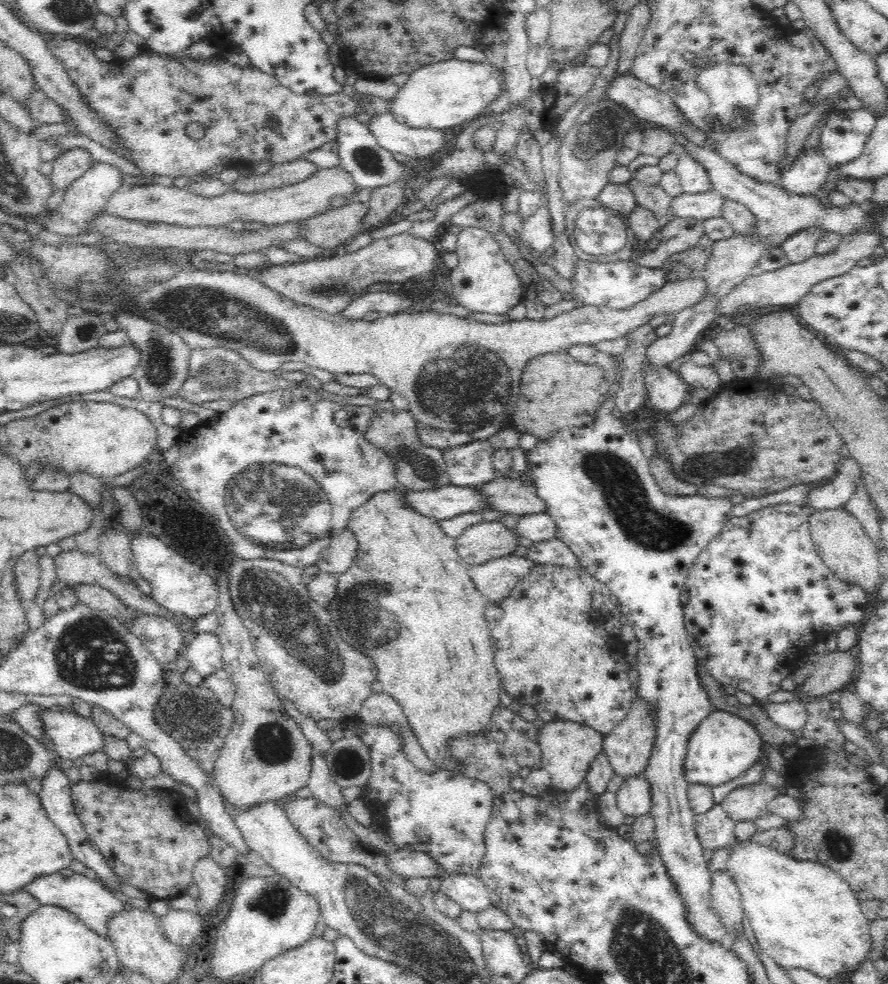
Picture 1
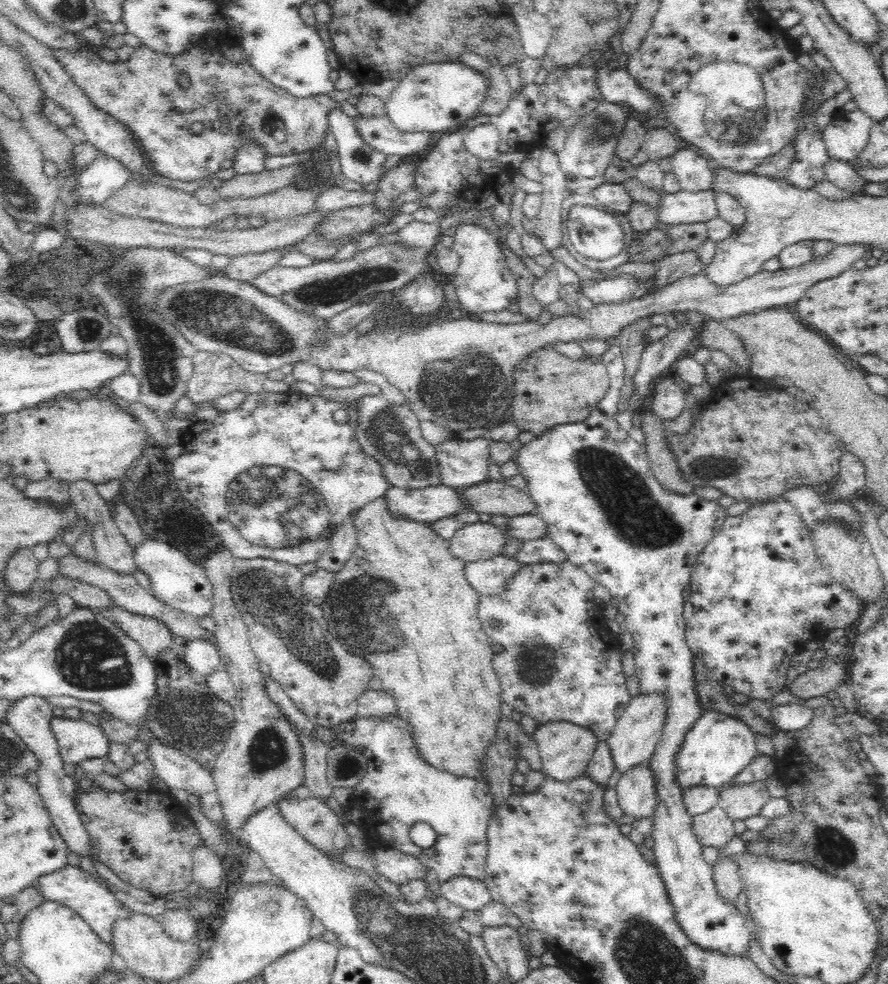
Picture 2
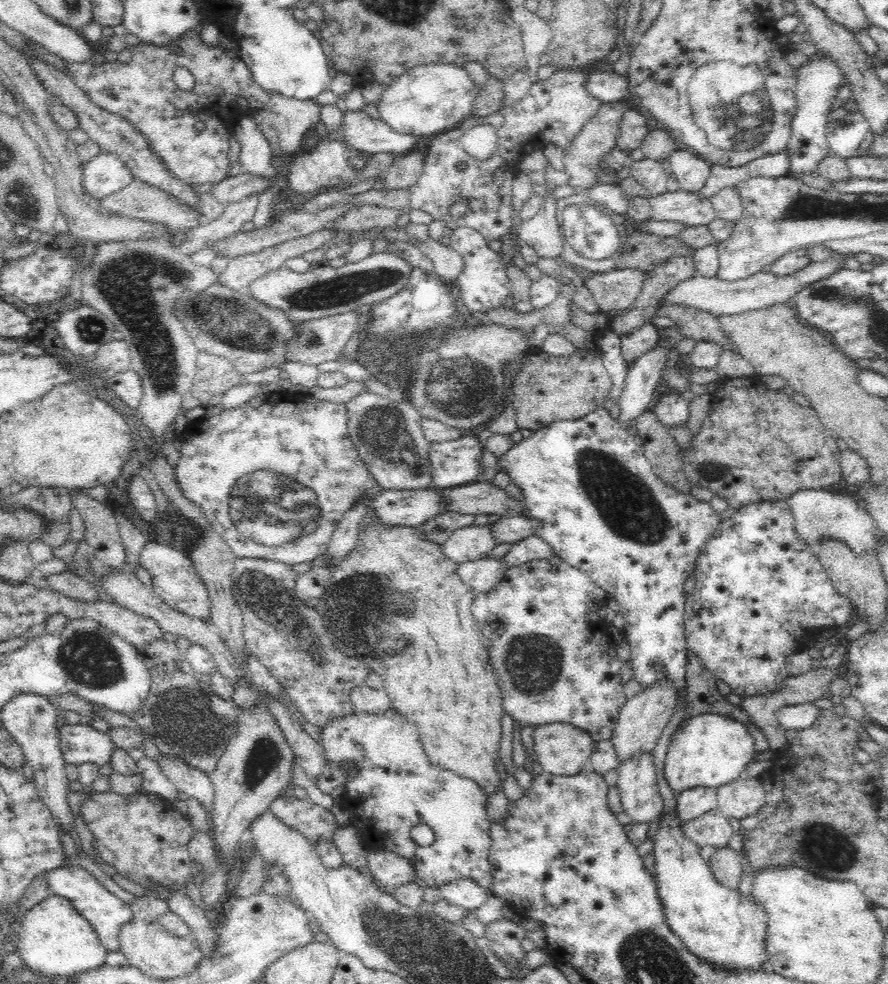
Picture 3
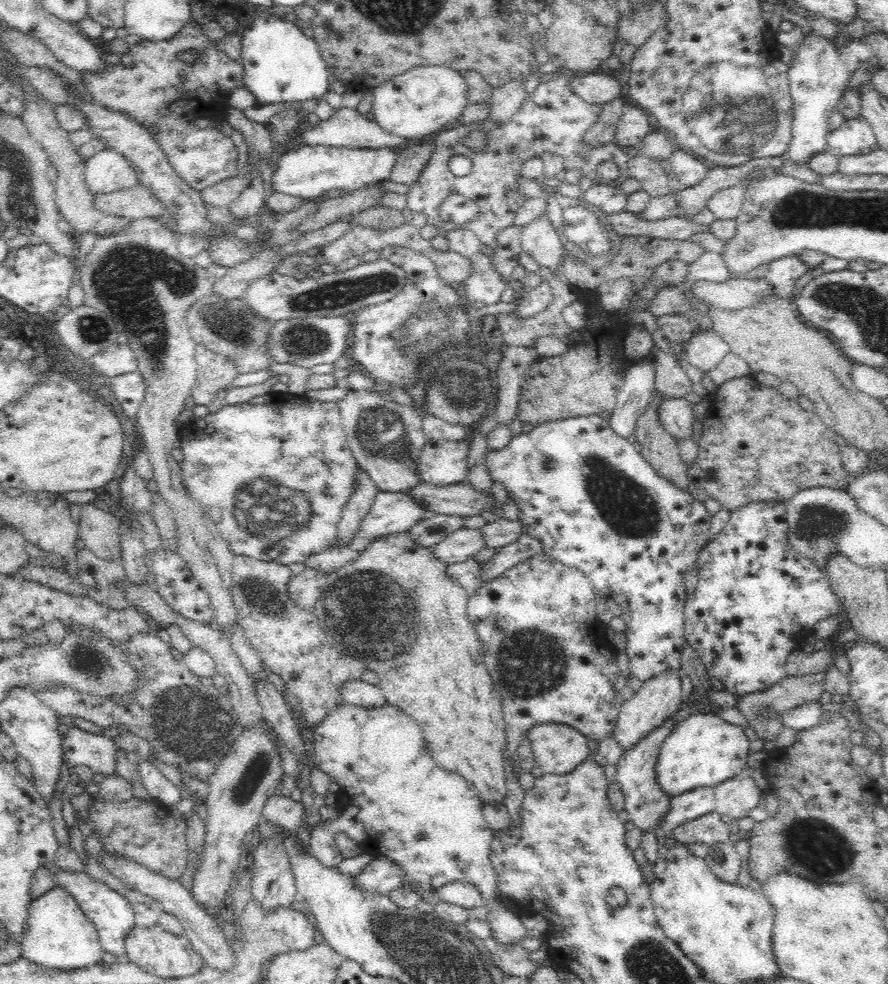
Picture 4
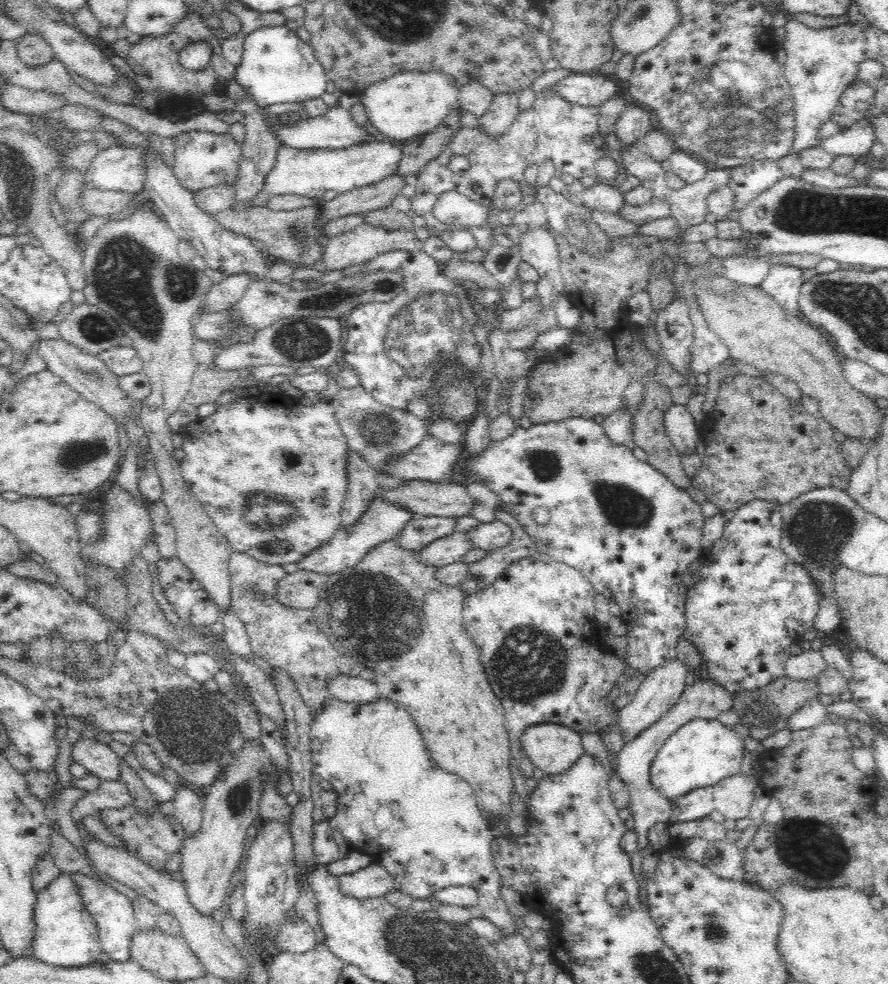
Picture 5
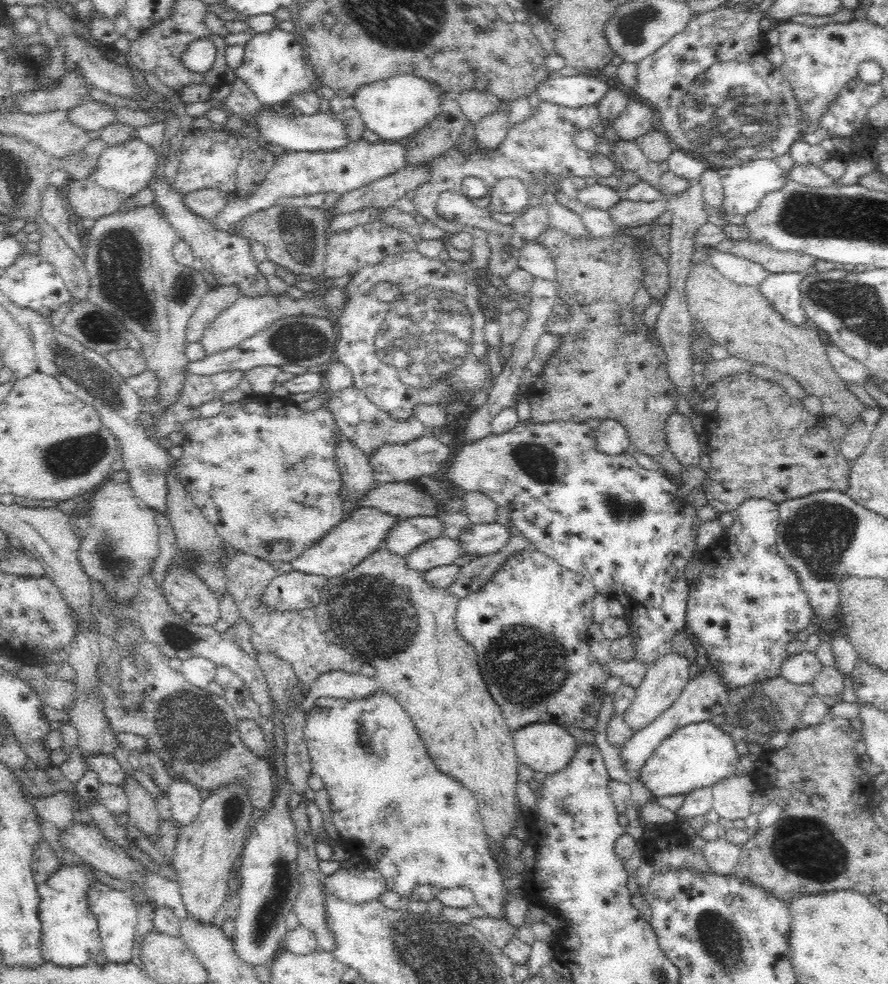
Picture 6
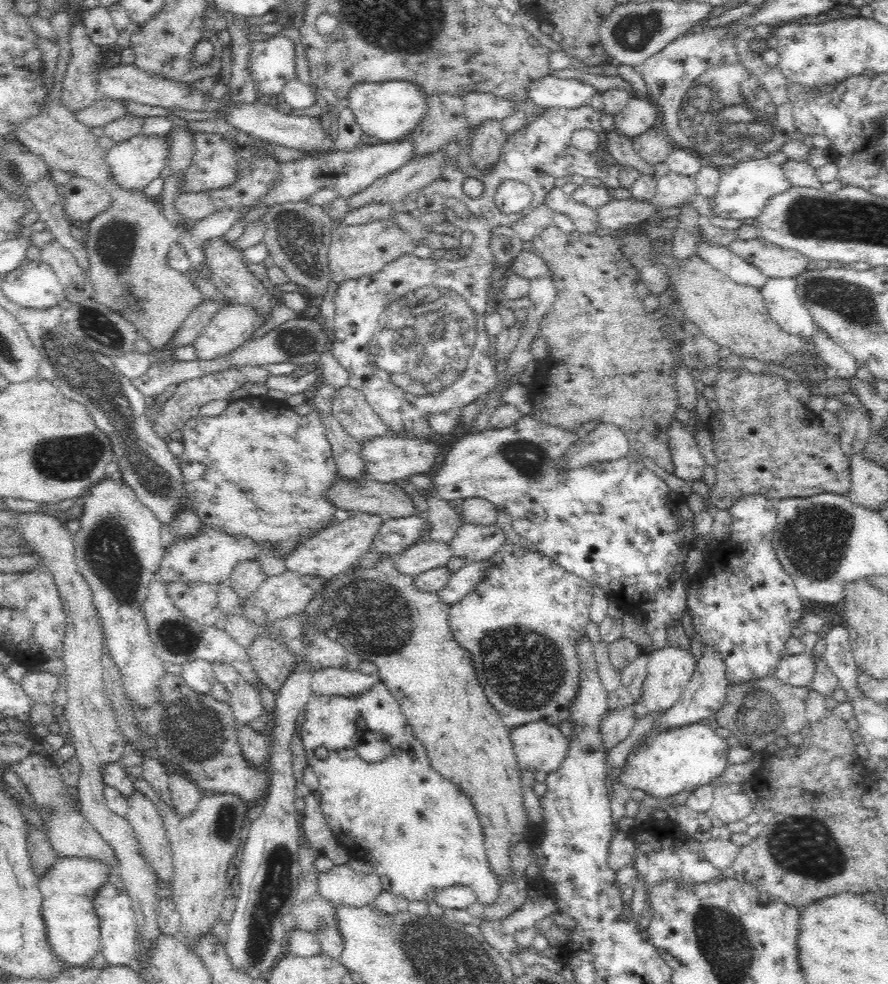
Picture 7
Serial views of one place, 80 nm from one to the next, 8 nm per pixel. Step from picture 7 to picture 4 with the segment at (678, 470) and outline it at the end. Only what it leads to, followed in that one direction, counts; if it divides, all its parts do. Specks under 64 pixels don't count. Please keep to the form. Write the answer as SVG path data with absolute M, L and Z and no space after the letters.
M684 397L664 399L658 408L658 420L672 439L677 441L692 438L694 411Z

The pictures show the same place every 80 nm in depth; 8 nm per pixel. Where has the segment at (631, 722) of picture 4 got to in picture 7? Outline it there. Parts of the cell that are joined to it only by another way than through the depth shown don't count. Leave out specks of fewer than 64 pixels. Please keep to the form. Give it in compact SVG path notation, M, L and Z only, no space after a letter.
M666 645L664 648L655 650L648 657L647 674L642 686L642 697L638 702L631 705L636 720L650 712L668 710L683 694L697 665L690 648L684 649Z

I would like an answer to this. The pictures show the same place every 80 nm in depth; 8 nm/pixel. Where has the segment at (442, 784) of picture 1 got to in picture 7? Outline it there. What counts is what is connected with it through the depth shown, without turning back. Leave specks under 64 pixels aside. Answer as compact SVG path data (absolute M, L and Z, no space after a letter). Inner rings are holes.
M378 681L372 688L356 696L328 696L311 694L304 708L306 721L301 728L303 747L308 763L318 777L320 810L332 837L347 848L349 855L358 860L371 863L374 872L381 878L383 890L405 898L407 901L433 902L435 894L443 888L465 884L476 893L481 904L492 904L499 895L502 881L491 871L486 860L485 836L478 822L478 814L470 798L458 790L452 782L440 778L430 768L426 748L416 738L412 727L407 723L400 710L400 703L394 695ZM378 731L384 734L392 745L394 766L368 764L360 759L357 746L363 734ZM324 746L328 750L326 760L314 756L315 748Z

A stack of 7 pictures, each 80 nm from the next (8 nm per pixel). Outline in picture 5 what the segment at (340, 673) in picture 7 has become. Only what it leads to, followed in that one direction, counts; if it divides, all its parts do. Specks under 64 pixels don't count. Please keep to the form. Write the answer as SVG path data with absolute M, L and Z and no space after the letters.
M336 675L327 682L331 696L351 703L368 704L381 696L375 681L362 677Z

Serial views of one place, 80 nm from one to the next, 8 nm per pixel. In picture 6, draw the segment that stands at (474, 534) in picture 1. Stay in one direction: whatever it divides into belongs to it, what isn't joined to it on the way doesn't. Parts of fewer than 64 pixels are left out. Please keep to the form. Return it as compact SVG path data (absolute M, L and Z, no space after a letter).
M436 538L422 544L418 549L406 555L406 564L412 570L430 570L439 566L451 565L462 556L458 538Z

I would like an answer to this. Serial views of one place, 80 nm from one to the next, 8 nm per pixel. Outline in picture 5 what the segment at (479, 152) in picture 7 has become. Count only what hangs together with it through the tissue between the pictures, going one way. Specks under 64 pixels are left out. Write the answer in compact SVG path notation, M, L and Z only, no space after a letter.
M500 92L494 94L492 104L488 110L479 117L479 128L486 135L498 137L504 135L514 122L518 110L518 92Z

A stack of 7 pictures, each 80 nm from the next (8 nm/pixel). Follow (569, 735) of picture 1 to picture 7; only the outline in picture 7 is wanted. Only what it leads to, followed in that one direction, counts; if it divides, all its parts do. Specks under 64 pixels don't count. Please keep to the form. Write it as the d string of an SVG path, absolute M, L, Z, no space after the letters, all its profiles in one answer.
M534 721L511 729L512 746L518 767L534 772L558 770L567 758L569 737L557 725Z

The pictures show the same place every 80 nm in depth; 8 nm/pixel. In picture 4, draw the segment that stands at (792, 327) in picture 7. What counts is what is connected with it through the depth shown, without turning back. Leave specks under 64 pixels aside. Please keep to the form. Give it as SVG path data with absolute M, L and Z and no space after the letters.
M794 254L772 261L765 280L768 285L774 287L774 296L782 300L793 300L796 282L807 270L809 268L801 258Z

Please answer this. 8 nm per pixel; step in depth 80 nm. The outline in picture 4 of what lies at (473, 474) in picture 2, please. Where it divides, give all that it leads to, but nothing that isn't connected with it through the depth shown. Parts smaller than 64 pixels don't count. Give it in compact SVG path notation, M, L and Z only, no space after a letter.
M468 438L458 441L426 439L415 460L420 479L436 486L464 483L468 476Z

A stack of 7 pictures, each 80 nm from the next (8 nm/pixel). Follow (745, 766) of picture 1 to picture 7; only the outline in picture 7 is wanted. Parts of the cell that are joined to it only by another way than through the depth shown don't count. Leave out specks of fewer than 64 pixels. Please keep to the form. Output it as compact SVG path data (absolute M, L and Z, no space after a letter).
M705 722L679 726L665 731L661 730L659 733L650 733L648 731L645 745L638 747L627 756L626 764L624 764L622 773L620 773L617 780L626 788L643 790L645 794L654 796L654 798L668 798L668 796L678 794L682 790L687 790L691 793L701 786L712 783L723 774L730 764L727 752L728 746L725 739L718 737Z

